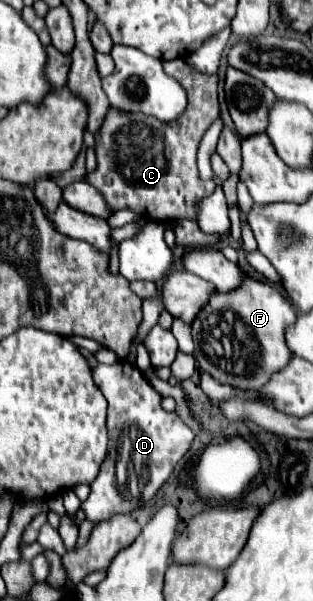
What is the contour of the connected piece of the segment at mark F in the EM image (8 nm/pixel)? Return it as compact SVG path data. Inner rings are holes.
M247 279L231 293L215 293L199 311L191 323L195 341L193 357L199 367L219 383L243 391L259 391L267 385L271 373L277 373L293 359L291 349L287 349L287 341L283 341L283 333L287 331L287 325L293 325L295 321L297 313L289 299L259 279Z

